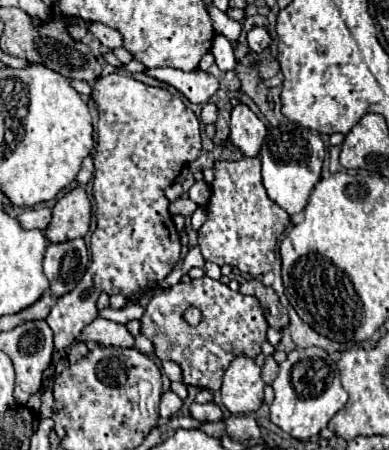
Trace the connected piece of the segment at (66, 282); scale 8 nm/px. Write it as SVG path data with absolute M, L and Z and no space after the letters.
M84 238L48 244L44 256L44 274L50 280L52 294L64 296L74 290L88 266L88 248Z

